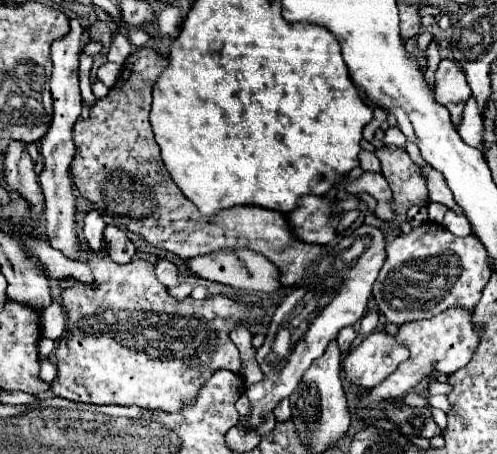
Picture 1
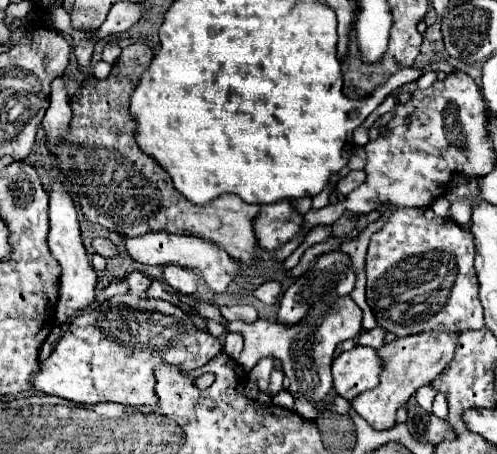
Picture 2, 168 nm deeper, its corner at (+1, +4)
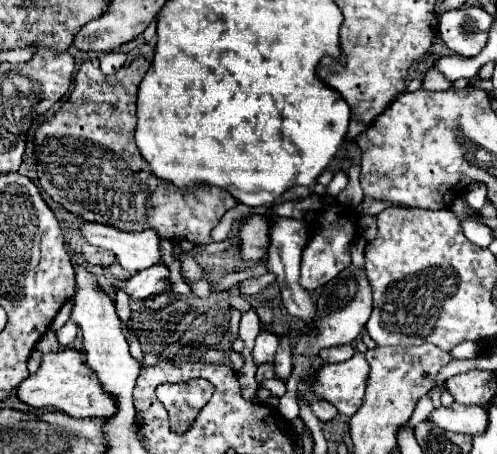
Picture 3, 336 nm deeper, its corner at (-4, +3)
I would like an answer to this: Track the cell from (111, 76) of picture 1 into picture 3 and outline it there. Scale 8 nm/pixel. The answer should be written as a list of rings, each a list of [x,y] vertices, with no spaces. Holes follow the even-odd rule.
[[[102,53],[100,55],[100,67],[108,75],[116,73],[124,63],[126,63],[126,55],[124,53]]]

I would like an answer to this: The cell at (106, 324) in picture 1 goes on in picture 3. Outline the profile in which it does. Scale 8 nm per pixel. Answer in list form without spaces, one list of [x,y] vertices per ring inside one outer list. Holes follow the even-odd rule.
[[[66,349],[66,351],[58,351],[56,355],[48,353],[42,355],[40,359],[40,367],[36,373],[32,373],[28,379],[24,379],[18,385],[16,391],[18,399],[34,409],[44,409],[50,407],[54,411],[62,411],[70,417],[110,417],[112,413],[116,413],[116,401],[112,397],[108,397],[108,393],[104,393],[104,389],[100,387],[96,373],[92,373],[92,369],[88,365],[82,363],[82,355],[80,351],[74,349]]]

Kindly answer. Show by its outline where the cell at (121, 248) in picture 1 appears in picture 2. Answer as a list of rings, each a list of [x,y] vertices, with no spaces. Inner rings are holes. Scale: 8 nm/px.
[[[95,238],[93,240],[93,250],[99,252],[107,260],[113,260],[113,258],[119,256],[119,248],[109,238]]]

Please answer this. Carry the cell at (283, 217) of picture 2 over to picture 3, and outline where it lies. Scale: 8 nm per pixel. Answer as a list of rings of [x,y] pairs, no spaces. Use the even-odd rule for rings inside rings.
[[[248,215],[238,231],[238,247],[240,255],[246,261],[260,263],[266,257],[268,249],[268,217],[264,215]]]

